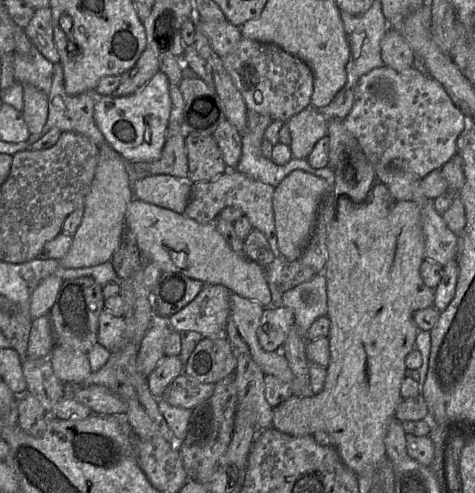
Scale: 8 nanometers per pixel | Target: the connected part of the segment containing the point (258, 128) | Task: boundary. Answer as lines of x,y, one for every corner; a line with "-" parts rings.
252,110
247,111
247,128
242,138
242,154
236,170
263,183
270,184
274,189
292,171
302,170
325,179
332,188
334,172
326,166
320,169
312,168
306,158
292,158
284,165
277,165
266,158
261,150
266,128
273,121
267,115

